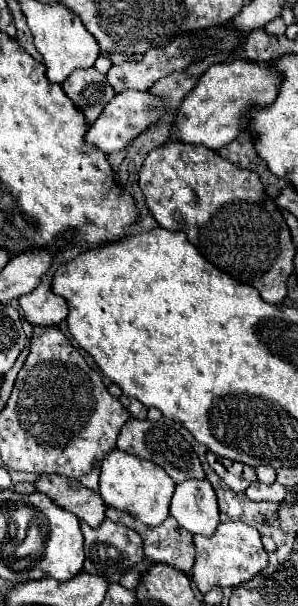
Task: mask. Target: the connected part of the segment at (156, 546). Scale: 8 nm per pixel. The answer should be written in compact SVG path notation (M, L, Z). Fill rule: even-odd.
M106 505L106 517L114 523L122 523L130 529L134 529L142 541L144 541L144 555L154 563L168 563L172 567L178 567L184 573L190 573L194 565L194 543L192 533L184 531L176 519L168 517L158 527L148 527L136 519L132 519L128 513L116 511L114 507Z

